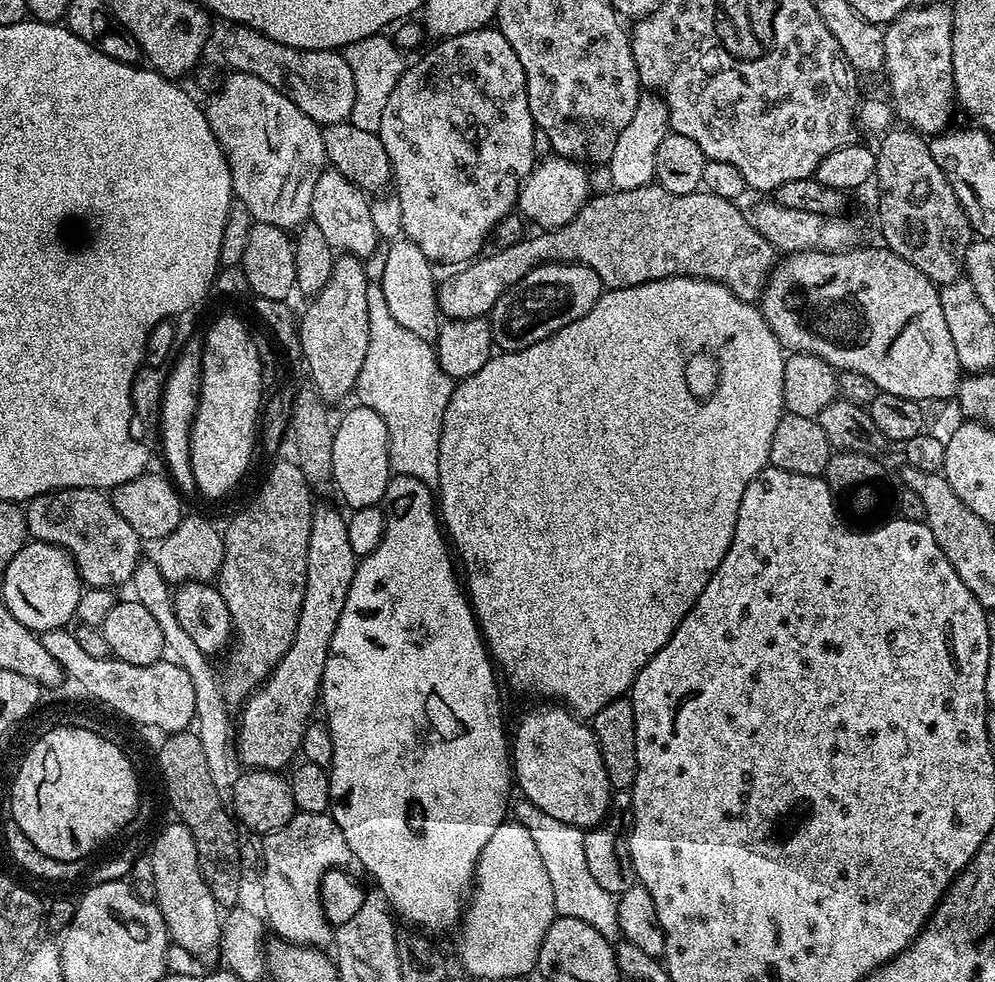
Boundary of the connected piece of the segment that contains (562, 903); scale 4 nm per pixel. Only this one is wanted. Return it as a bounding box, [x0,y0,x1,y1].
[511,798,620,941]

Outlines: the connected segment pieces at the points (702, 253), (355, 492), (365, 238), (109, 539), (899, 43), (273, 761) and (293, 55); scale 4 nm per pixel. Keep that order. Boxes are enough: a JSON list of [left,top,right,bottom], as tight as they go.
[[437,182,778,321],[332,403,390,509],[311,167,376,258],[24,488,142,589],[883,4,957,134],[234,503,358,770],[222,25,354,125]]

